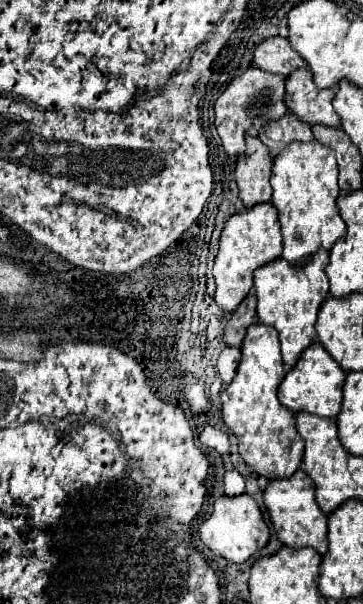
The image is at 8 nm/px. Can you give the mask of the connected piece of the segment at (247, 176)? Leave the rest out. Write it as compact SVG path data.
M247 137L247 151L245 151L243 157L237 159L237 169L235 169L235 179L237 179L237 187L239 187L239 199L241 199L245 209L271 201L271 185L269 185L271 167L273 167L273 159L269 157L269 149L259 139Z

